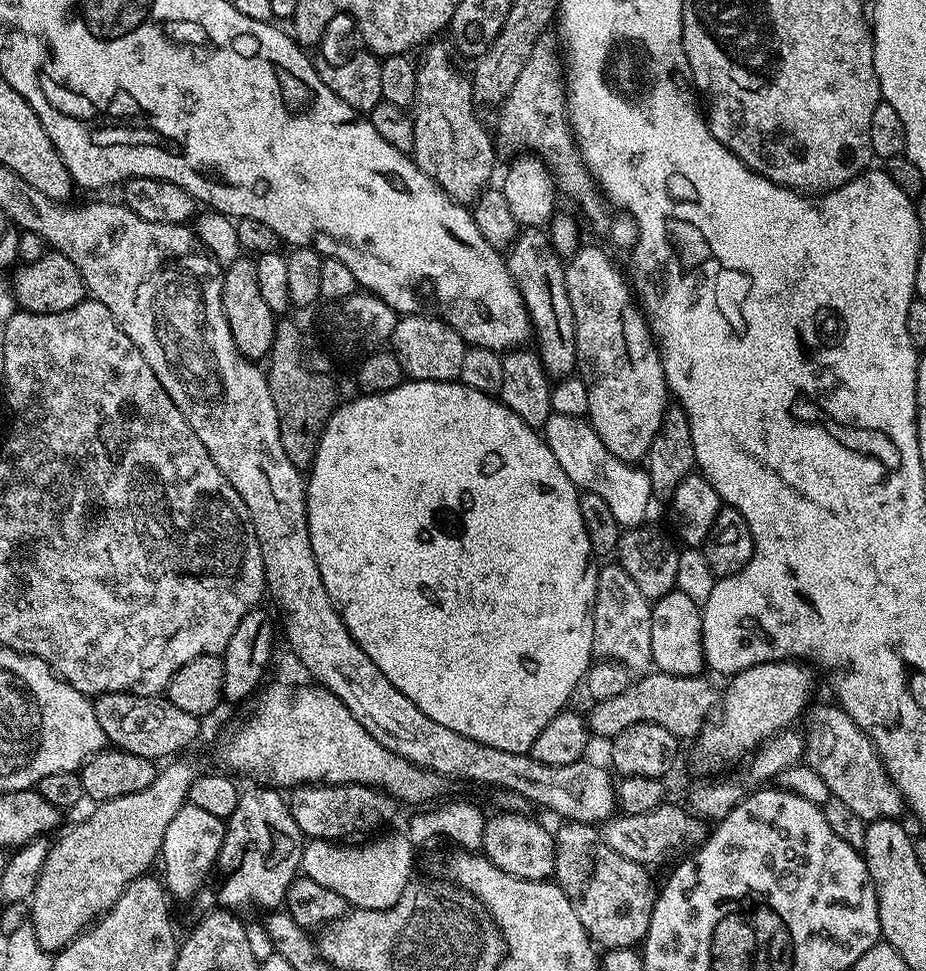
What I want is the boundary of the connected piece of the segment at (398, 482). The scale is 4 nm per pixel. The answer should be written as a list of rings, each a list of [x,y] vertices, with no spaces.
[[[405,379],[404,383],[398,385],[394,390],[385,392],[374,392],[371,394],[356,394],[353,400],[341,403],[332,411],[332,416],[324,423],[324,430],[320,434],[320,441],[316,447],[316,453],[312,459],[312,467],[306,472],[306,514],[308,515],[308,529],[310,530],[310,546],[314,550],[314,558],[318,562],[318,570],[322,574],[322,586],[326,586],[326,594],[330,594],[330,602],[338,610],[346,630],[358,642],[358,646],[386,674],[386,678],[426,718],[434,718],[434,722],[447,726],[449,730],[454,730],[454,734],[462,734],[466,738],[474,738],[474,742],[482,742],[486,746],[494,746],[498,750],[510,750],[511,752],[531,753],[534,746],[534,738],[546,730],[546,726],[558,713],[565,711],[569,707],[568,699],[572,696],[572,691],[576,687],[581,687],[582,681],[588,675],[589,668],[594,663],[594,602],[596,601],[596,591],[598,590],[598,574],[600,568],[594,559],[594,553],[590,546],[590,534],[586,534],[586,522],[582,522],[582,510],[580,509],[580,492],[576,485],[566,478],[562,466],[558,466],[558,458],[550,454],[550,446],[545,442],[543,435],[537,429],[532,428],[514,410],[510,410],[495,395],[474,390],[470,386],[453,382],[450,380],[410,380]]]

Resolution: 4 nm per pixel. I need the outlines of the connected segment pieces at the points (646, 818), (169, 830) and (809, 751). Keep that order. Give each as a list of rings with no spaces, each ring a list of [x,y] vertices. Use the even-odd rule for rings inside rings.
[[[665,802],[646,814],[616,814],[604,822],[600,830],[601,839],[606,841],[622,858],[635,864],[653,866],[664,860],[675,848],[684,848],[687,844],[696,846],[705,839],[706,824],[699,816],[693,816],[687,807]]]
[[[186,803],[170,826],[166,826],[166,838],[160,847],[159,859],[164,860],[164,872],[162,871],[162,883],[171,899],[188,900],[204,884],[208,871],[217,867],[224,841],[225,821],[214,818],[206,810],[199,806]]]
[[[820,704],[816,709],[813,707],[807,713],[808,728],[806,727],[804,732],[804,760],[826,781],[829,793],[842,798],[842,802],[846,802],[846,806],[850,806],[850,810],[858,813],[858,818],[862,818],[866,822],[897,819],[901,815],[899,812],[905,811],[906,808],[904,795],[898,790],[898,786],[894,786],[872,740],[840,707],[829,704]]]

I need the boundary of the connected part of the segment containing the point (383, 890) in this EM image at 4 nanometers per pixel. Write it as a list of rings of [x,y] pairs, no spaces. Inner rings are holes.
[[[405,833],[384,835],[351,844],[311,839],[304,845],[301,871],[312,881],[341,894],[351,907],[389,909],[401,900],[402,891],[413,877],[416,848]]]

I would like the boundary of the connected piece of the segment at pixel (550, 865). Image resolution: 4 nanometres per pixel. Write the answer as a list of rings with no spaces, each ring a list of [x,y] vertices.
[[[509,810],[497,811],[497,816],[489,815],[485,822],[485,833],[482,837],[482,854],[498,870],[506,870],[514,878],[523,880],[547,880],[556,870],[556,838],[551,831],[547,832],[536,820],[531,820],[531,815],[517,814]]]

